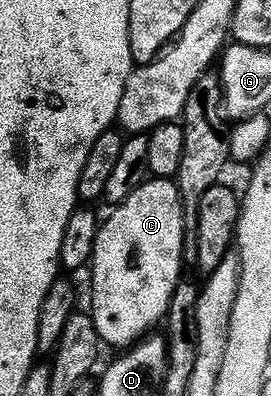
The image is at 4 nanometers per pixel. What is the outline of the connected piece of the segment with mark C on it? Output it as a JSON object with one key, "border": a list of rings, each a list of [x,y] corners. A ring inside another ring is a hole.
{"border":[[[148,177],[143,180],[141,185],[137,185],[137,189],[133,189],[133,193],[129,193],[129,197],[125,197],[121,202],[114,204],[108,211],[111,212],[108,213],[107,219],[105,215],[105,218],[99,224],[99,232],[95,238],[91,262],[89,264],[89,272],[91,271],[91,308],[89,308],[89,314],[93,325],[97,329],[100,340],[102,340],[106,346],[108,343],[111,347],[119,347],[115,349],[127,349],[132,345],[138,344],[140,340],[154,328],[151,326],[153,326],[158,319],[160,322],[160,320],[166,316],[167,306],[173,297],[173,289],[180,281],[181,272],[179,272],[179,270],[183,267],[183,238],[185,238],[183,229],[183,206],[179,200],[179,190],[177,189],[174,178],[156,179],[154,177]]]}

